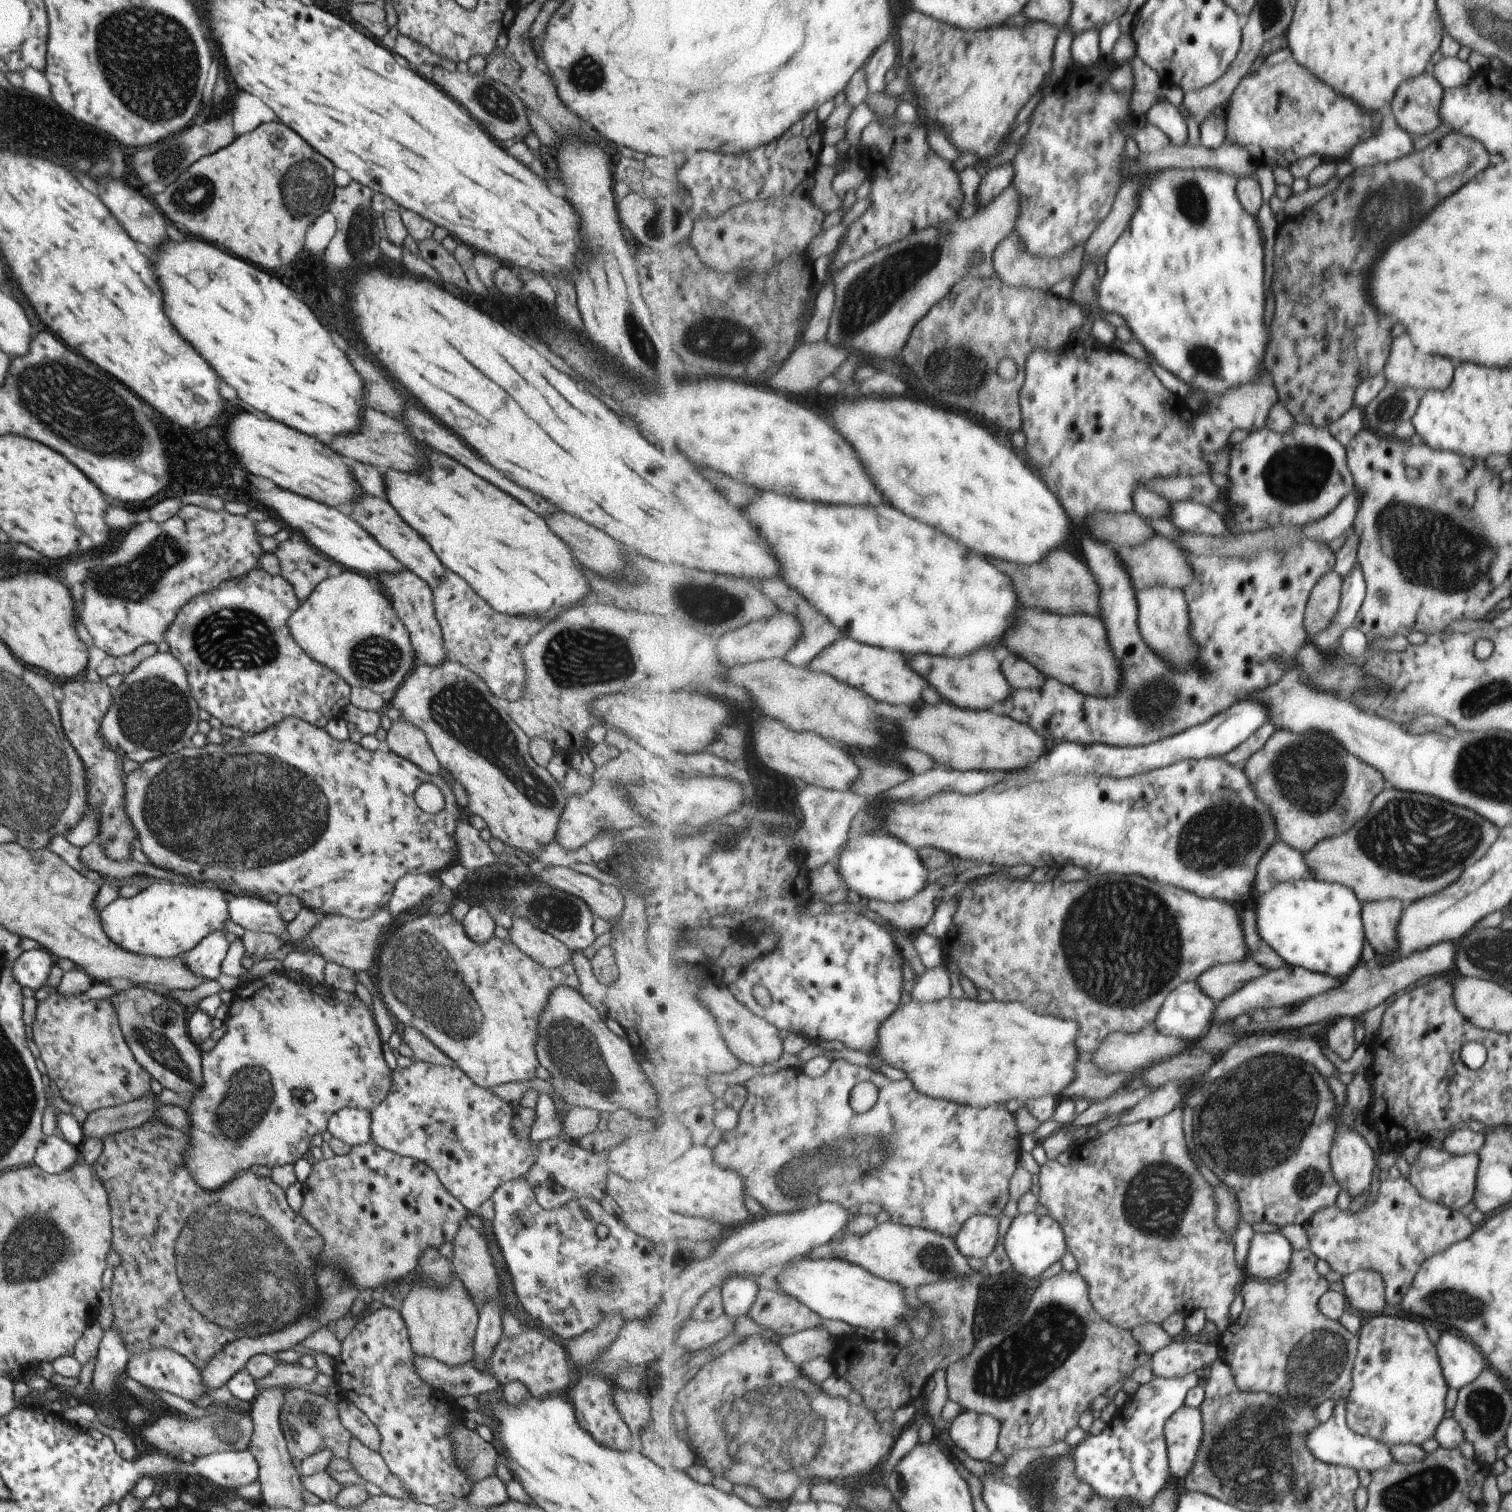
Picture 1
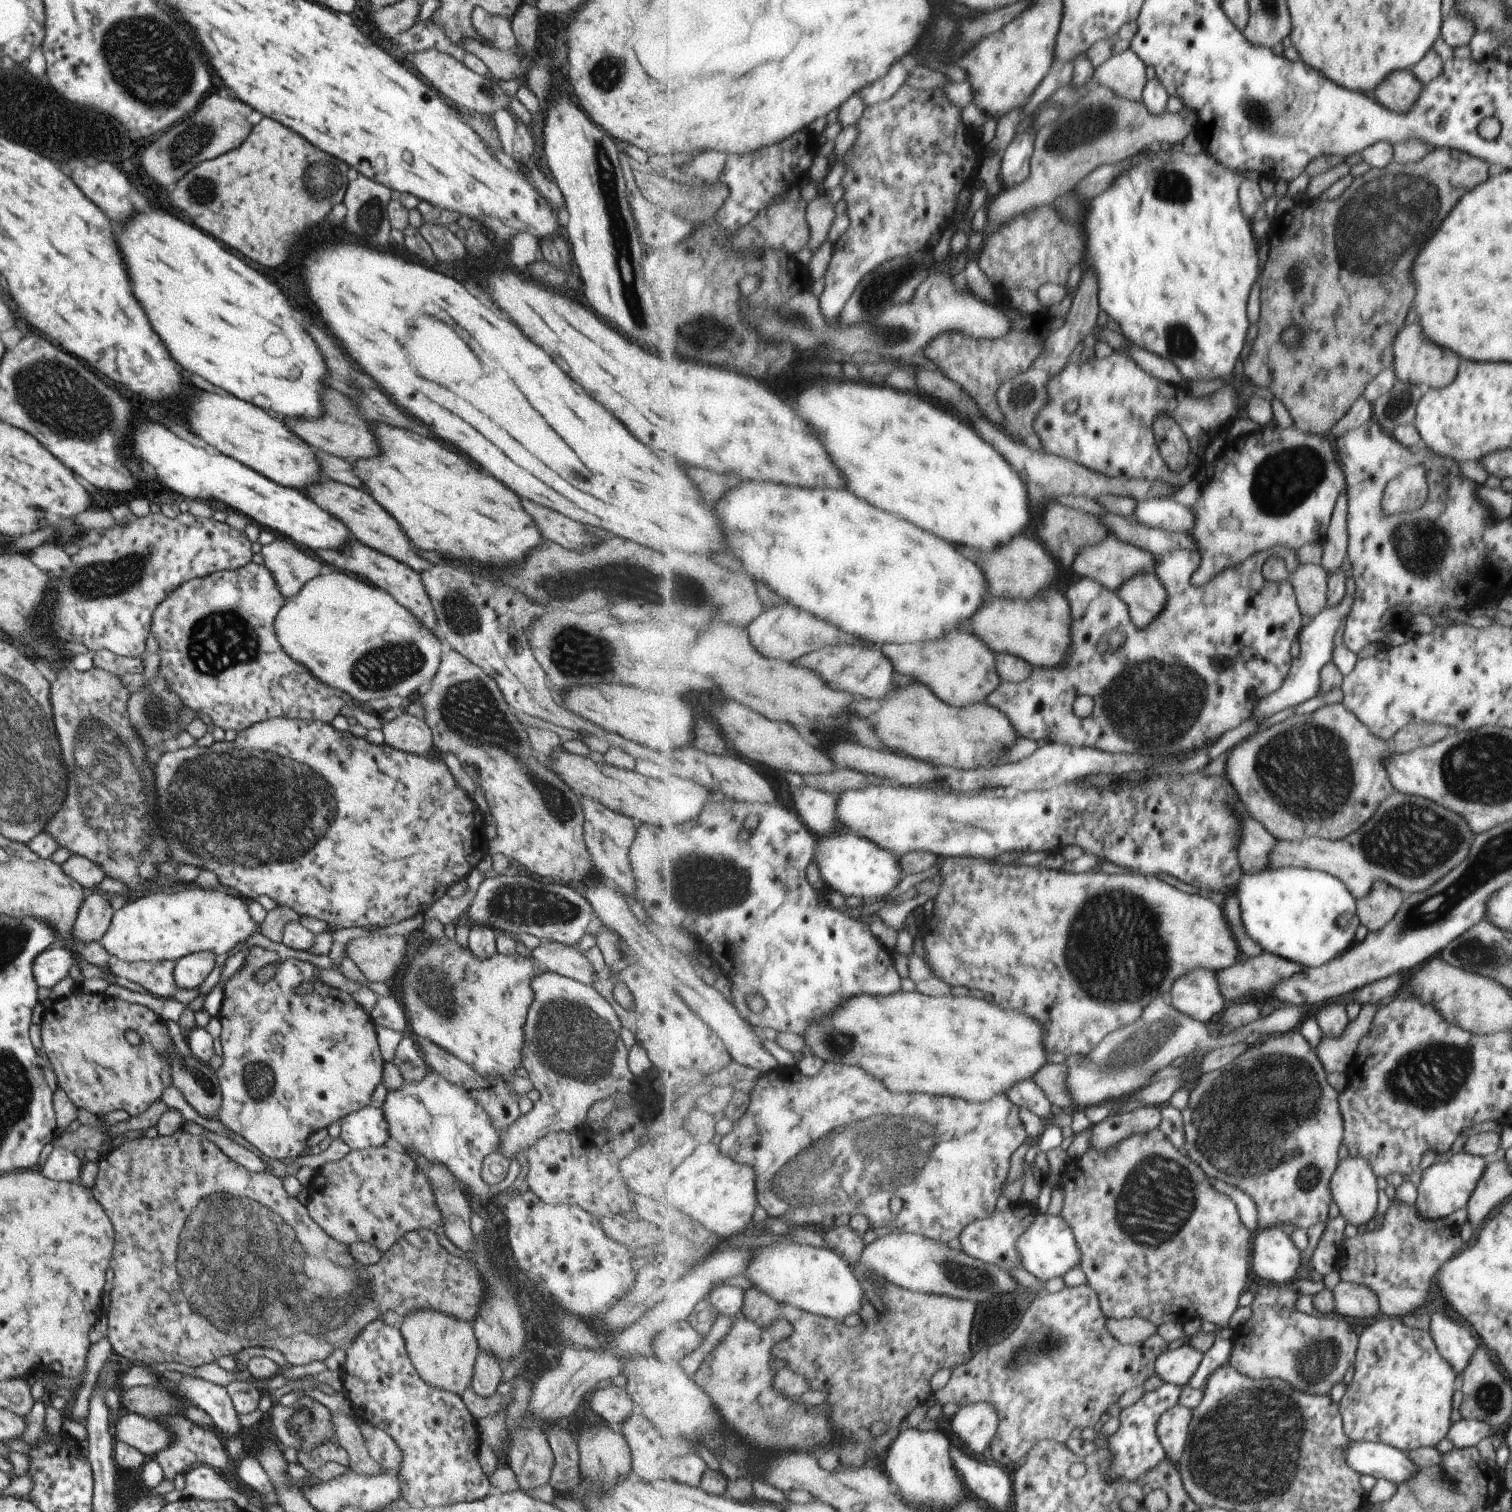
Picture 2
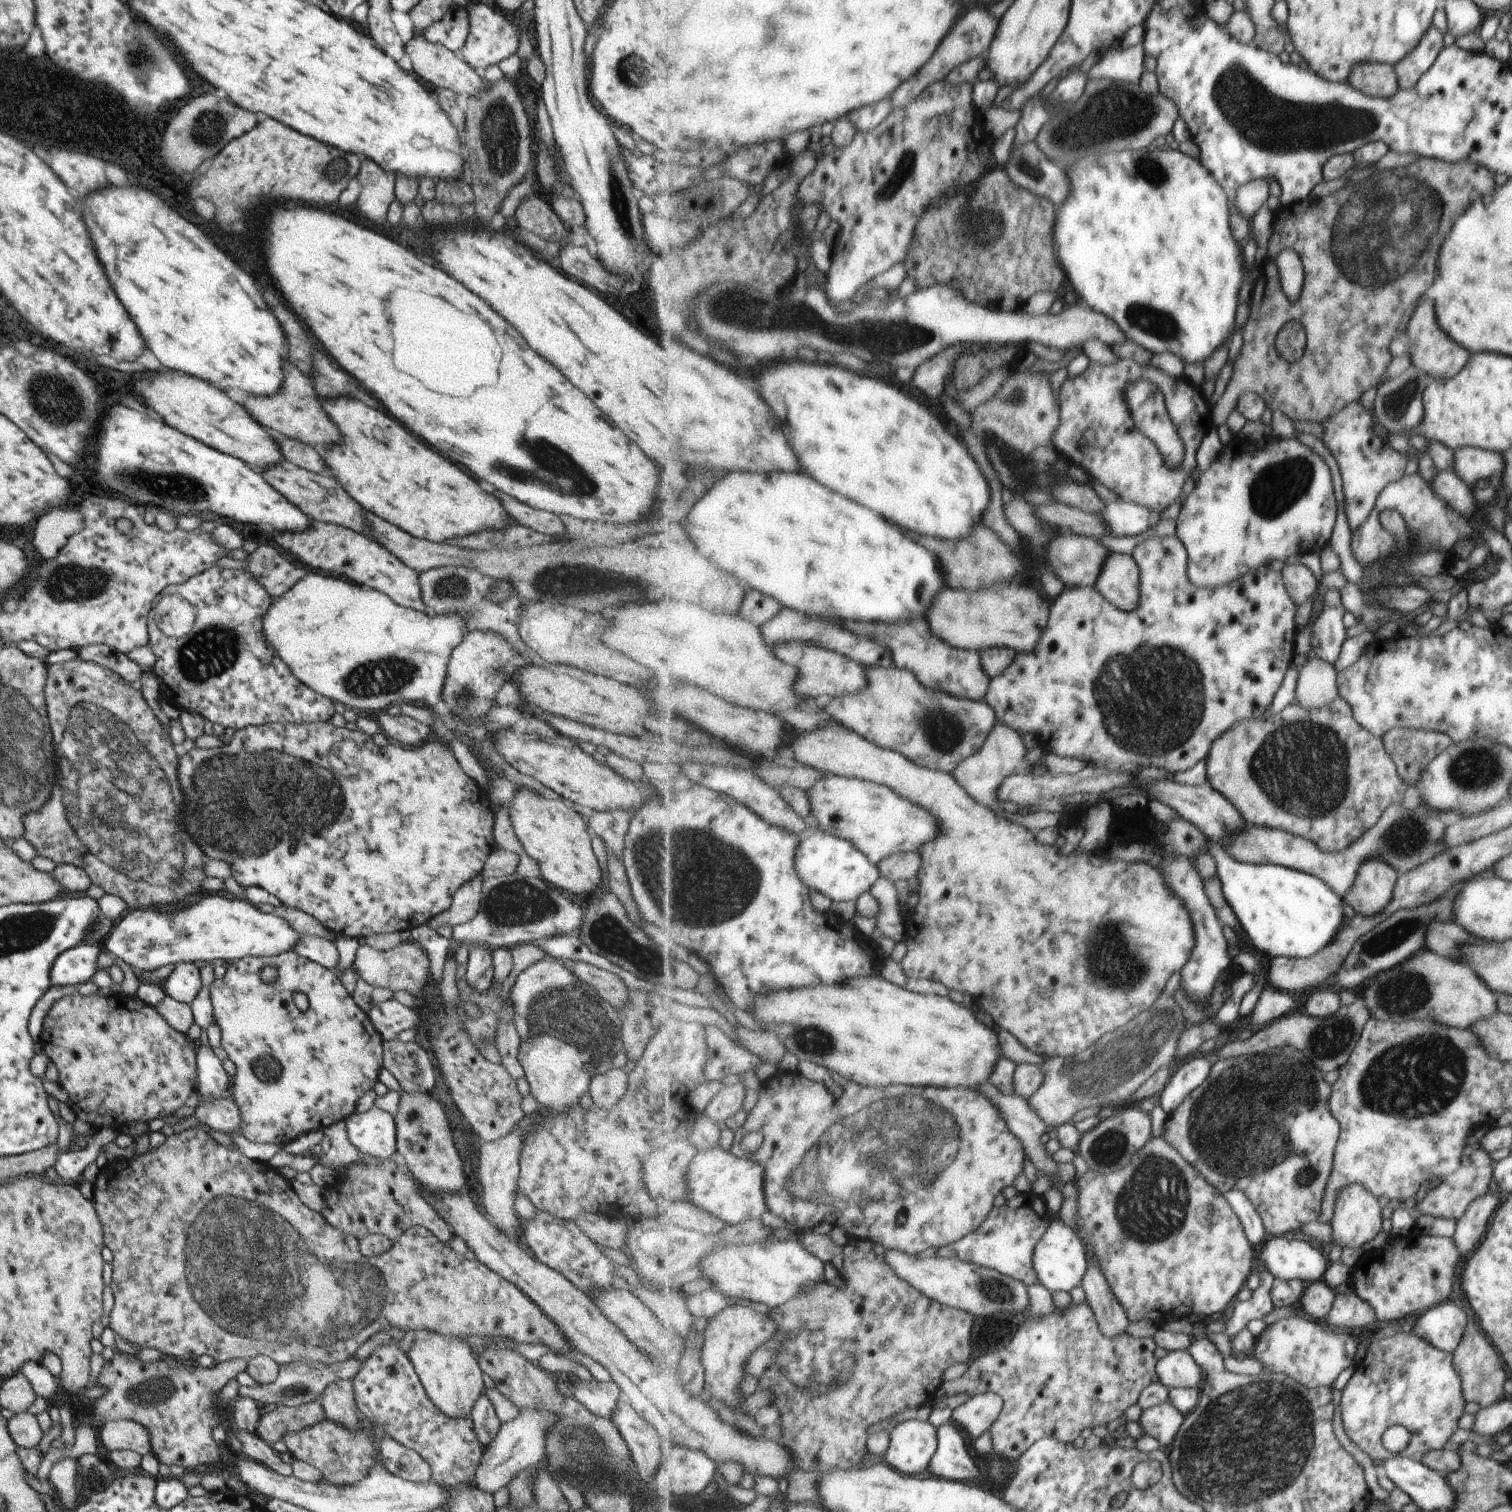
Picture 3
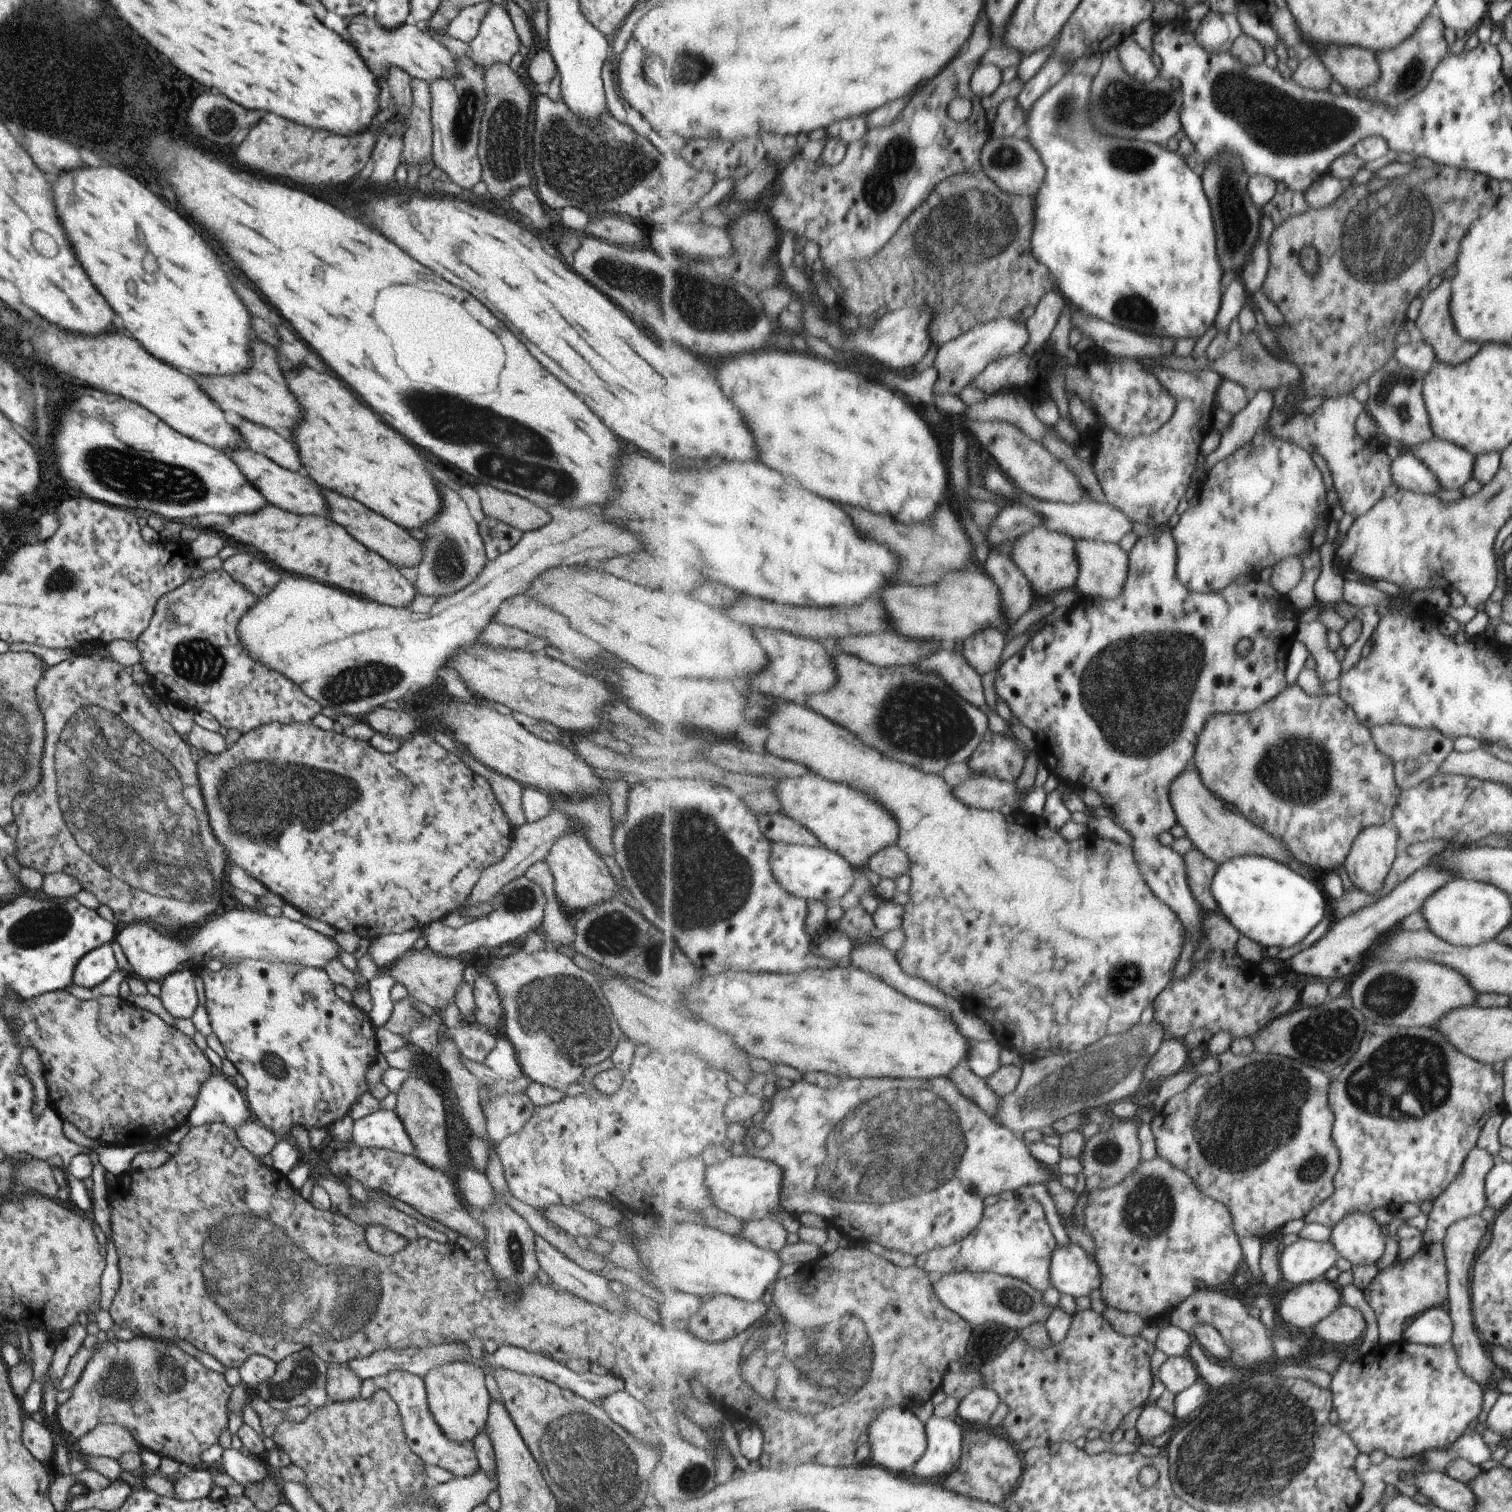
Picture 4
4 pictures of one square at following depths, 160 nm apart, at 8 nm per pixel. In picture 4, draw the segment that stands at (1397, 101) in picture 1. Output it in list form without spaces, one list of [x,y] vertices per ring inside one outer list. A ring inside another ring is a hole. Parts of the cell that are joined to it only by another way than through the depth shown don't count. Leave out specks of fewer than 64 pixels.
[[[1328,46],[1318,54],[1327,65],[1331,77],[1339,82],[1347,93],[1356,94],[1364,88],[1378,84],[1383,74],[1379,60],[1370,50],[1356,46]]]

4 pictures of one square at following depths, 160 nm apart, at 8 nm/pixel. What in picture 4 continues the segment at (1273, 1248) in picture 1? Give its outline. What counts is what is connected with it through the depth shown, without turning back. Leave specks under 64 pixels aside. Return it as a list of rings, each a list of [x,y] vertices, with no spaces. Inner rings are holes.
[[[1299,1239],[1296,1244],[1284,1247],[1280,1256],[1283,1276],[1290,1287],[1326,1278],[1328,1268],[1338,1260],[1339,1252],[1328,1242]]]

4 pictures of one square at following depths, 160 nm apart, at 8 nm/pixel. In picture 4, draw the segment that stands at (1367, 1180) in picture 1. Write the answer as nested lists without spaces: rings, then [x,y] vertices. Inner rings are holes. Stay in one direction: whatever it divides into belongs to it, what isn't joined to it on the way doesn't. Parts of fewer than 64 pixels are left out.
[[[1352,1212],[1344,1216],[1332,1228],[1330,1244],[1334,1245],[1341,1258],[1346,1258],[1353,1266],[1376,1264],[1384,1254],[1384,1234],[1380,1226],[1364,1212]],[[1378,1256],[1378,1258],[1364,1258]]]

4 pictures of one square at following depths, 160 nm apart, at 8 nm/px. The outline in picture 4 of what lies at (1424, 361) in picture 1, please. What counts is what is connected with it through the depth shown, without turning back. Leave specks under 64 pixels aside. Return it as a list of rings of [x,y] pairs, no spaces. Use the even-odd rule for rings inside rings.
[[[1448,278],[1443,279],[1438,288],[1430,291],[1422,302],[1420,314],[1415,321],[1415,328],[1420,333],[1422,340],[1424,340],[1424,344],[1430,344],[1436,362],[1448,364],[1448,366],[1458,366],[1458,364],[1464,364],[1473,359],[1479,353],[1482,345],[1478,342],[1464,340],[1459,336],[1458,330],[1455,329],[1450,312],[1450,302],[1453,298],[1452,294],[1454,294],[1451,287],[1452,280]]]

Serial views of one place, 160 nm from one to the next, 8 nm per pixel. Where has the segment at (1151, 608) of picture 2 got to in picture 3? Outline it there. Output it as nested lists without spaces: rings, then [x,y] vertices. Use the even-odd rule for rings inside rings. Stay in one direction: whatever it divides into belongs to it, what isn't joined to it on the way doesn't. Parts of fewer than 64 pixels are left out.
[[[1114,552],[1108,558],[1108,566],[1100,576],[1098,588],[1112,605],[1125,612],[1136,612],[1144,598],[1143,569],[1130,554]]]

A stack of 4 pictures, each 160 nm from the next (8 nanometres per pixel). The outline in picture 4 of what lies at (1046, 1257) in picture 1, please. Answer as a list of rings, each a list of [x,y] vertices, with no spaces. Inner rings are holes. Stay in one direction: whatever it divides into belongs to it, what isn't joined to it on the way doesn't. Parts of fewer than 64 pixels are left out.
[[[1068,1244],[1056,1248],[1052,1258],[1052,1284],[1063,1295],[1075,1298],[1092,1297],[1102,1287],[1103,1269],[1097,1258],[1094,1258],[1080,1244]]]

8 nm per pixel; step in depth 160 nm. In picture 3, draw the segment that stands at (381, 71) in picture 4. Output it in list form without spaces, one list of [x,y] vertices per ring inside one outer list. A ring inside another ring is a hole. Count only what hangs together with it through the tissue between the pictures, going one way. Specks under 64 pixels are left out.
[[[416,33],[404,48],[412,61],[412,72],[416,72],[422,80],[426,80],[434,86],[452,90],[456,95],[468,97],[478,95],[486,88],[486,81],[479,72],[472,69],[461,57],[452,54],[448,48],[424,40],[420,33]]]

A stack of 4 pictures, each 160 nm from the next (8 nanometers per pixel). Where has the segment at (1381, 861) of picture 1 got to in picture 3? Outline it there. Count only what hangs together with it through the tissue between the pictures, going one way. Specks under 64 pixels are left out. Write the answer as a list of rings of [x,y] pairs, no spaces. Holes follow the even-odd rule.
[[[1423,803],[1416,804],[1414,810],[1405,808],[1402,804],[1392,804],[1375,827],[1364,832],[1356,843],[1350,844],[1340,852],[1324,852],[1316,841],[1304,836],[1284,829],[1264,828],[1252,823],[1248,823],[1246,832],[1240,832],[1240,836],[1232,840],[1232,846],[1228,850],[1240,862],[1283,865],[1311,873],[1327,881],[1339,896],[1347,896],[1348,892],[1355,887],[1359,872],[1367,860],[1386,861],[1396,869],[1398,874],[1410,872],[1448,850],[1444,846],[1446,831],[1447,827],[1441,820],[1439,811],[1431,812],[1431,809]]]

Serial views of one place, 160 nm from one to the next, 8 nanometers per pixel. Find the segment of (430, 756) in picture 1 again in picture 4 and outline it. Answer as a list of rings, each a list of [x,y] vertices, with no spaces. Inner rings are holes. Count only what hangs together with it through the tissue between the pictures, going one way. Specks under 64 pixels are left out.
[[[378,707],[366,716],[366,723],[375,731],[400,740],[410,737],[417,730],[414,718],[404,710]]]

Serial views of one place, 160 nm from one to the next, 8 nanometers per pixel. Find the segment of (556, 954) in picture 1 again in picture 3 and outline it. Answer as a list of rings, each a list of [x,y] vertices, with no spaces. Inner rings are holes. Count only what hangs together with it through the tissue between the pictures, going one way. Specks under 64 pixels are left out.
[[[567,961],[568,970],[576,976],[582,983],[588,984],[589,987],[596,988],[596,993],[607,1004],[612,1004],[617,1011],[624,1008],[628,1002],[628,989],[616,974],[611,974],[592,966],[587,962]]]

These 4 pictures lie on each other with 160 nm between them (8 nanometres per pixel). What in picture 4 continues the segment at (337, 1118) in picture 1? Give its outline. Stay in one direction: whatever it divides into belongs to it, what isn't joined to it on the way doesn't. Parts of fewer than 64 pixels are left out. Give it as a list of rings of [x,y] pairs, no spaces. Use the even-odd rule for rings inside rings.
[[[380,1109],[352,1121],[352,1142],[359,1148],[414,1155],[414,1144],[394,1110]]]

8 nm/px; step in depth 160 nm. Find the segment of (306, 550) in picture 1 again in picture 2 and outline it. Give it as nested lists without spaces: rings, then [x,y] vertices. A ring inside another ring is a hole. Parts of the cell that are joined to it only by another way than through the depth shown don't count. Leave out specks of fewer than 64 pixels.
[[[286,537],[278,538],[262,546],[264,565],[274,576],[282,596],[287,600],[293,598],[304,588],[306,582],[320,575],[323,562],[304,550],[296,547]]]

